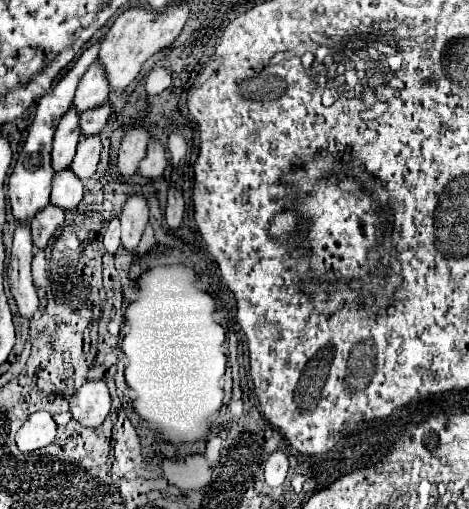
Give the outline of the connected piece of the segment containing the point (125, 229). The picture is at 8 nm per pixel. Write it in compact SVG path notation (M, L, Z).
M129 196L121 210L121 242L127 250L135 250L149 220L149 206L143 196Z

